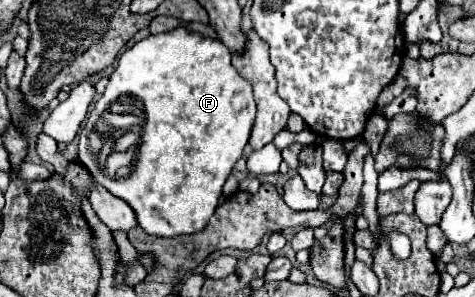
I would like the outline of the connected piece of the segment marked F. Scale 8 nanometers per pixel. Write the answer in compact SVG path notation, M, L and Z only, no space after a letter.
M181 22L177 28L161 34L151 34L149 38L123 52L119 66L109 76L105 94L91 112L89 122L95 122L95 115L100 117L114 101L126 94L135 94L137 98L141 98L147 114L147 122L143 124L141 132L137 162L131 176L111 180L99 168L93 152L89 150L89 139L84 131L79 138L79 160L91 170L97 184L105 186L113 196L125 200L135 210L139 226L149 234L171 238L203 230L219 204L225 180L229 178L235 162L243 156L243 148L247 146L251 136L257 112L251 84L243 80L233 68L231 52L219 38L205 38L199 32L187 30L187 24Z

